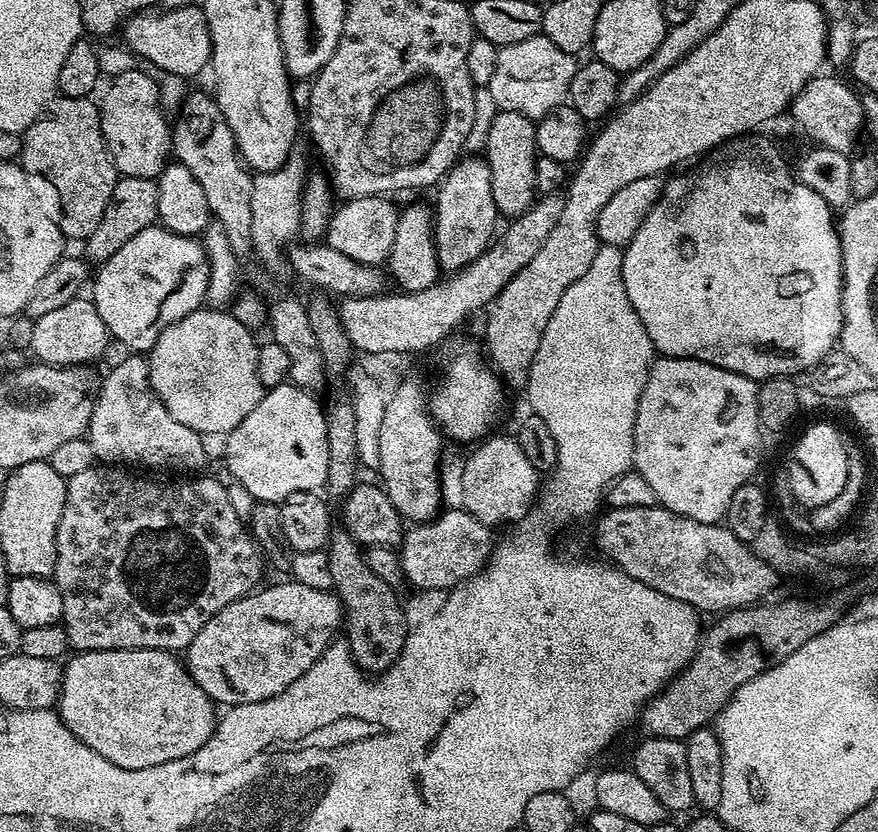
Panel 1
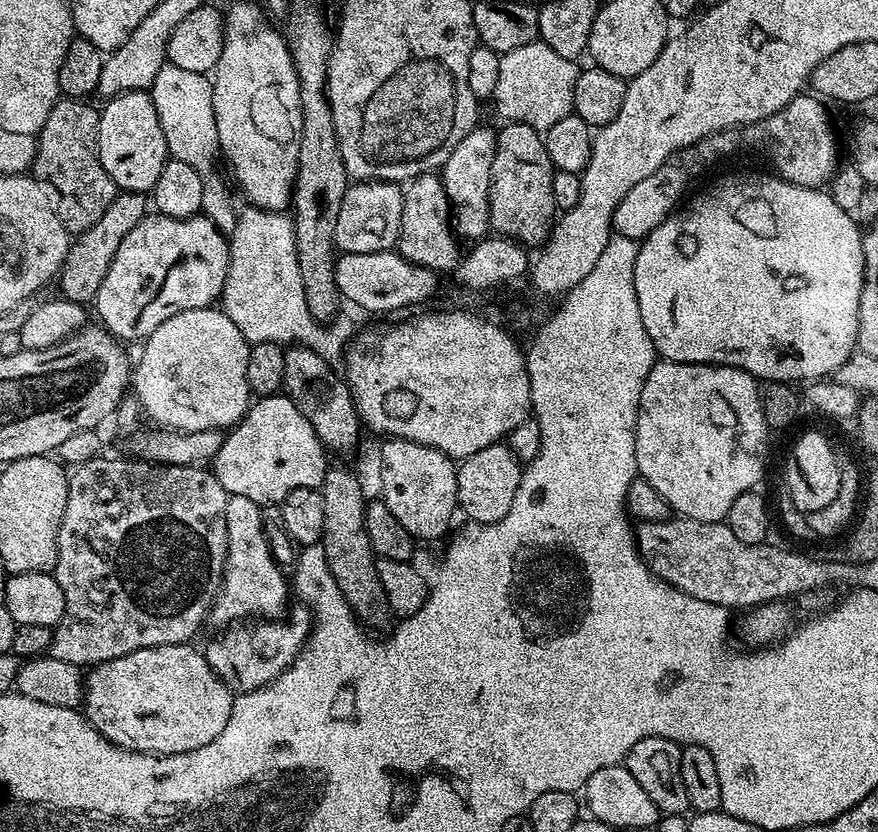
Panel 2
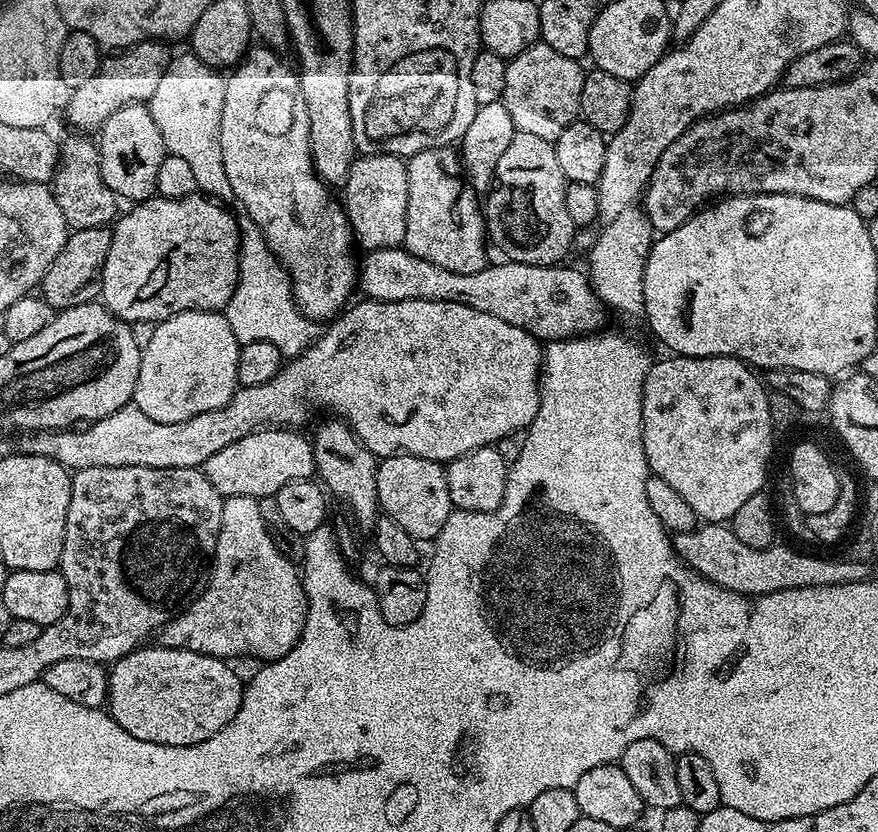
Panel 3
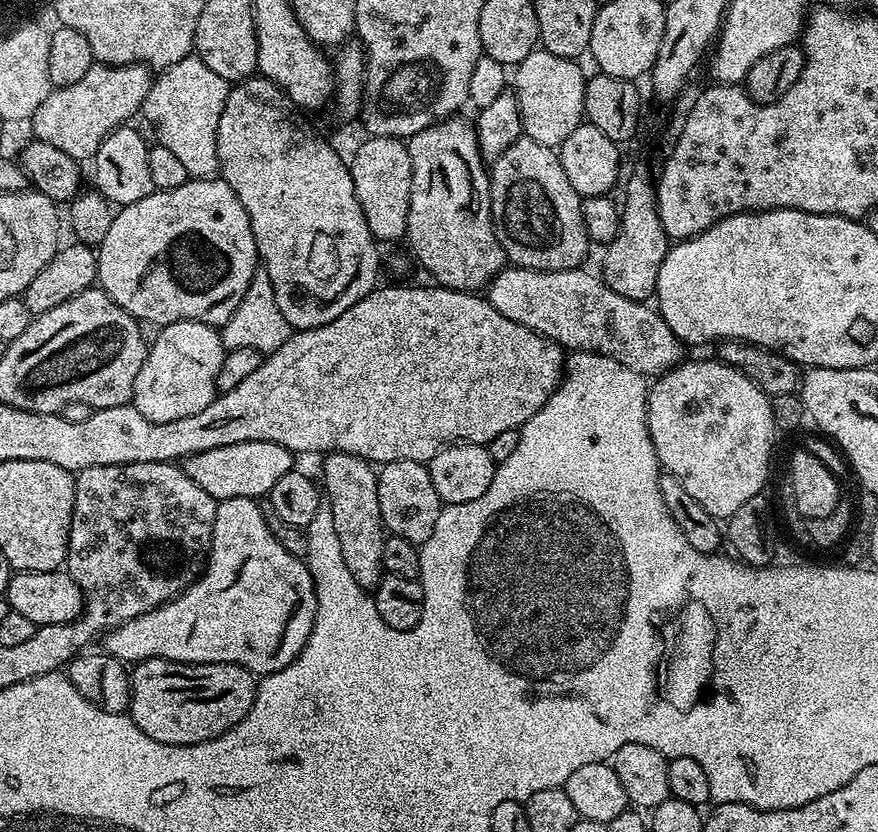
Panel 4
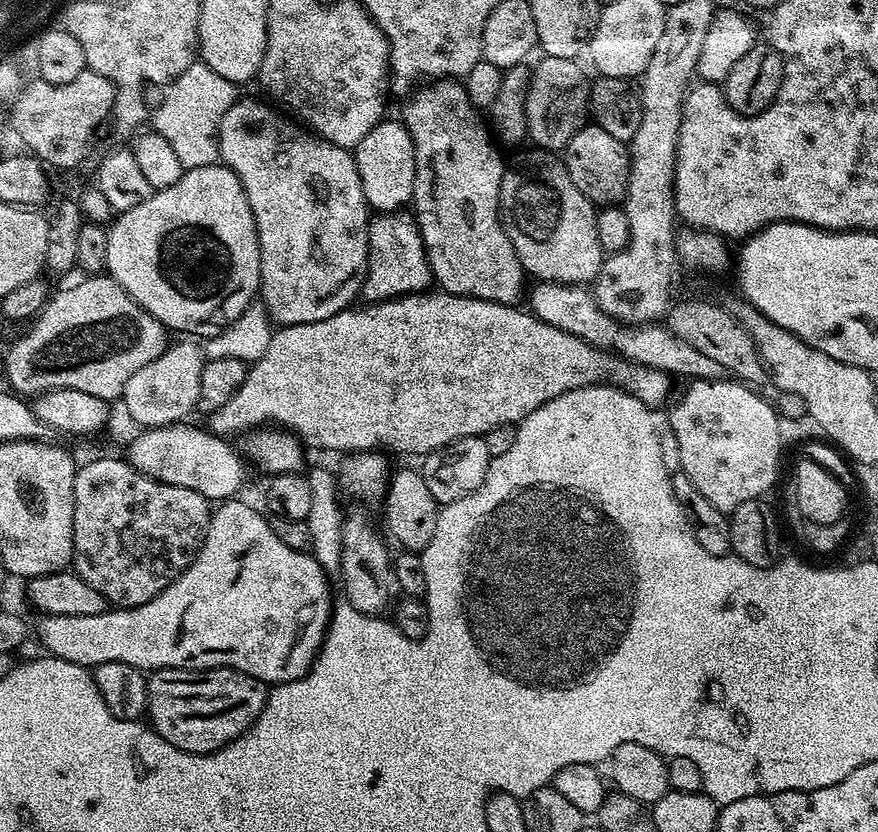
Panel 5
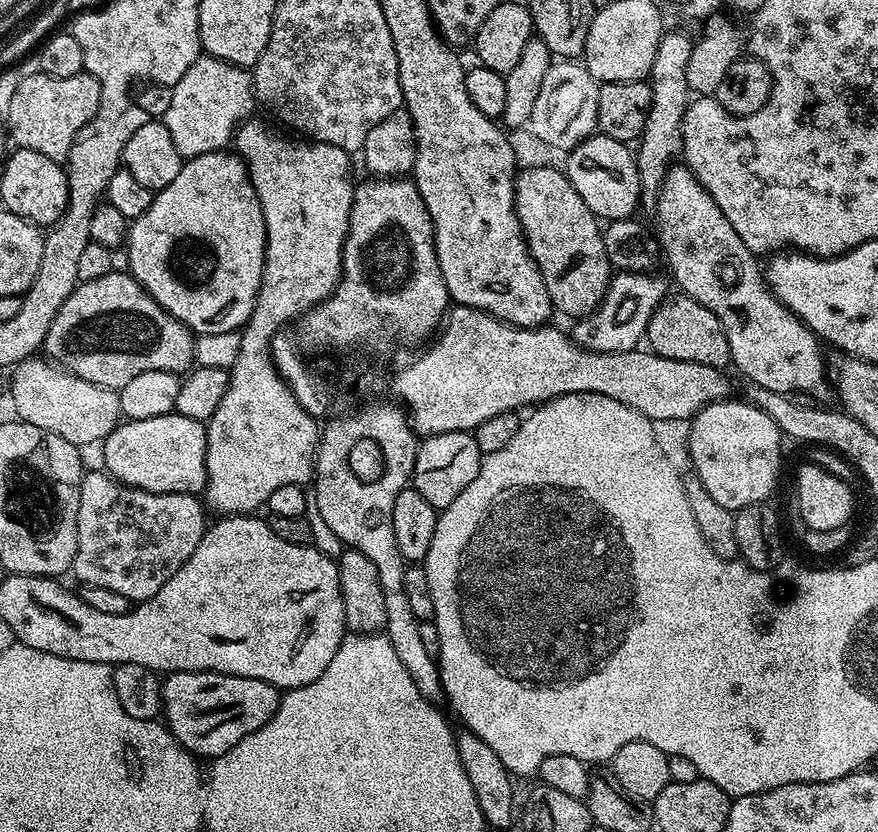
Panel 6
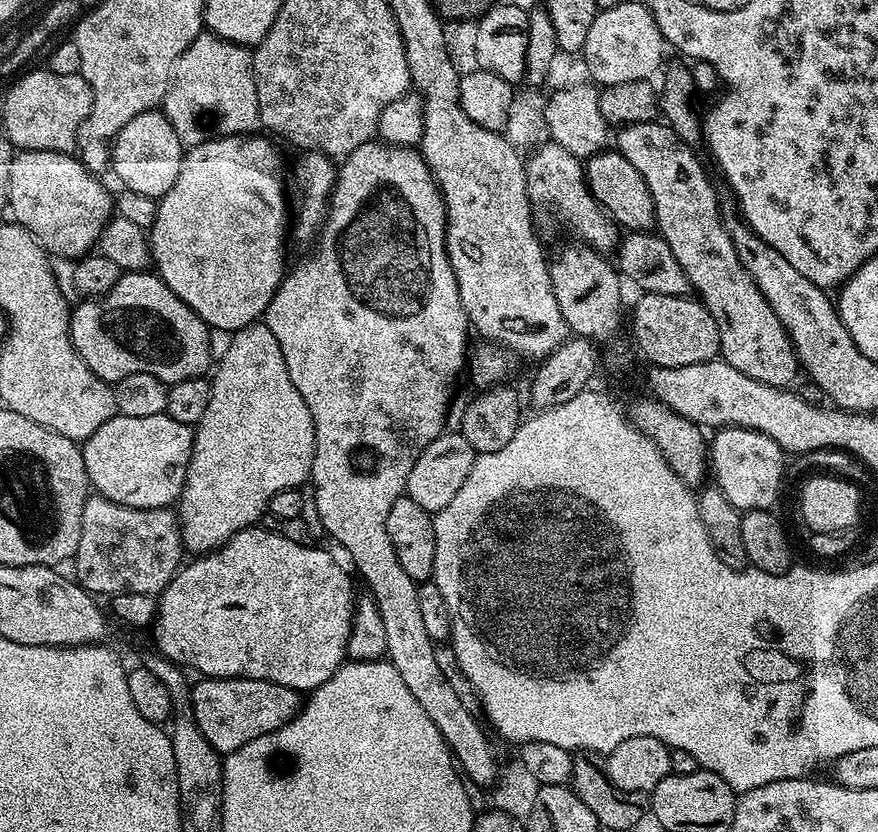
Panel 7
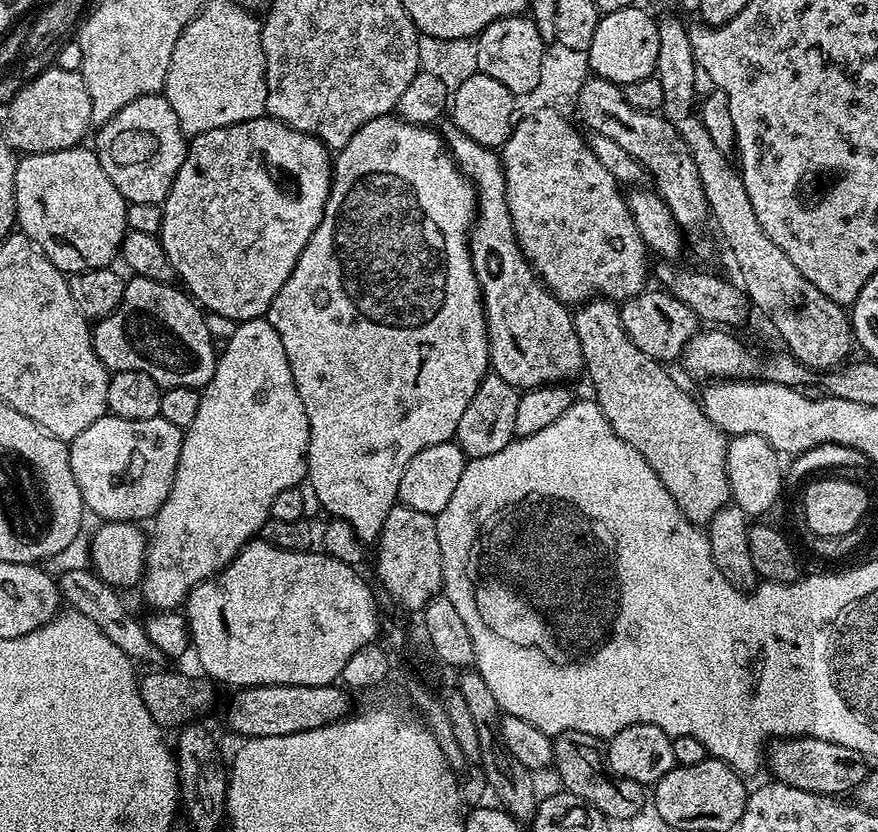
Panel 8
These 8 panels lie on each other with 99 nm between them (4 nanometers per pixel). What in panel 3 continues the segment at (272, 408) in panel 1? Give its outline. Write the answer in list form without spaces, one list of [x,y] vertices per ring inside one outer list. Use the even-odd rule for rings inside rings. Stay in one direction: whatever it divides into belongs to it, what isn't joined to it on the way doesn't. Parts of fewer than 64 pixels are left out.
[[[265,426],[255,432],[222,446],[202,465],[204,476],[220,495],[230,496],[275,496],[286,482],[306,480],[313,475],[316,463],[312,453],[312,441],[300,430],[288,426]]]

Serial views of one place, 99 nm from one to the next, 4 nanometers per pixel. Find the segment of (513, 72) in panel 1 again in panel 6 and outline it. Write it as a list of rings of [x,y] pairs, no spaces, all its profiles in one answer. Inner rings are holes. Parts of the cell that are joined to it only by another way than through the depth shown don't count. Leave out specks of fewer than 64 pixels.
[[[572,58],[557,59],[550,70],[546,70],[542,90],[538,90],[530,121],[531,132],[547,144],[559,145],[563,150],[578,146],[597,131],[599,89],[600,84],[592,77],[590,70],[584,68],[583,63]]]

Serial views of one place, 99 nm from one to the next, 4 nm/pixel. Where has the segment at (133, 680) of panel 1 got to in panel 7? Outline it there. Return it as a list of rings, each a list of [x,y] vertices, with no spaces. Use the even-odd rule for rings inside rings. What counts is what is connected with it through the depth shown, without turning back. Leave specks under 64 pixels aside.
[[[200,678],[197,681],[191,685],[194,722],[198,730],[206,734],[206,742],[221,754],[238,750],[246,746],[246,742],[254,742],[254,738],[286,726],[302,707],[301,693],[274,682],[250,678]]]

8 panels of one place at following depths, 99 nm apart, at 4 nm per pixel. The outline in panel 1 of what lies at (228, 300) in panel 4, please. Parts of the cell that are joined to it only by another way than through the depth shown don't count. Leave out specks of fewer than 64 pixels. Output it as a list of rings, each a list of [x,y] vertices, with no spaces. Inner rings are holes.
[[[153,226],[134,234],[114,258],[99,265],[94,283],[91,285],[90,299],[96,305],[102,322],[108,328],[109,337],[136,354],[147,354],[152,351],[154,342],[166,326],[186,318],[205,303],[208,295],[209,266],[208,255],[204,253],[203,243],[197,237],[174,234],[162,226]]]

